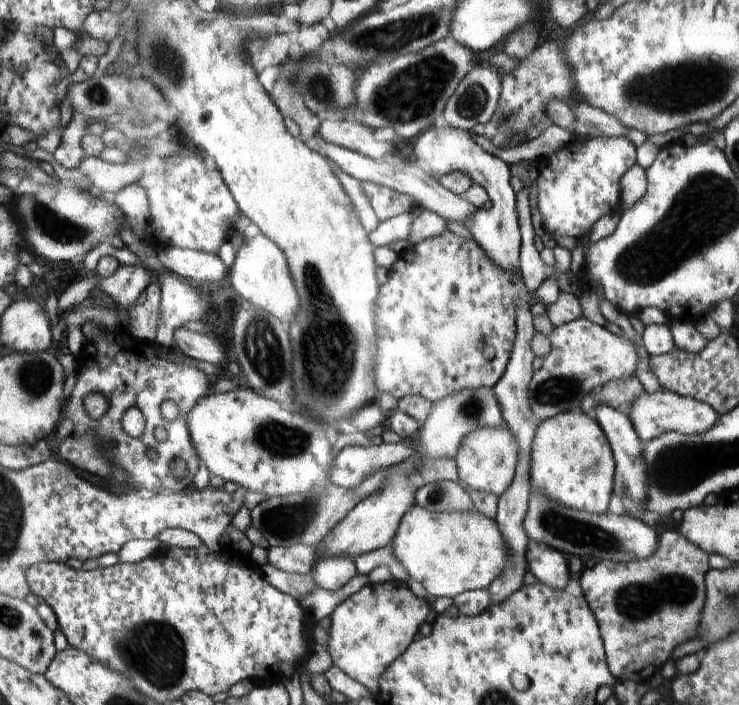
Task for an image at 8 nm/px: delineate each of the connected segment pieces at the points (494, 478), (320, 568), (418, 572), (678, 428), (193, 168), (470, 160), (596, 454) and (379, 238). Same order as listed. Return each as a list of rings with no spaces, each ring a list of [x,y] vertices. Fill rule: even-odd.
[[[506,425],[498,429],[481,427],[465,437],[454,460],[457,465],[457,476],[462,483],[475,492],[500,497],[511,487],[512,478],[515,478],[514,466],[518,466],[519,446]]]
[[[320,557],[312,576],[317,587],[336,591],[357,574],[353,562],[343,561],[340,557]]]
[[[416,502],[407,513],[395,540],[391,543],[394,554],[408,571],[410,577],[419,582],[428,592],[429,599],[454,598],[462,590],[489,589],[501,576],[508,564],[509,546],[500,525],[492,517],[472,509],[468,511],[429,512]]]
[[[669,390],[654,394],[645,392],[637,399],[629,418],[643,444],[668,432],[684,435],[708,433],[712,428],[716,428],[721,420],[721,416],[707,403],[679,396]]]
[[[176,154],[170,158],[161,157],[150,176],[142,176],[136,182],[148,196],[148,223],[160,228],[156,234],[160,244],[218,254],[220,246],[228,241],[232,226],[241,218],[240,209],[220,173],[206,169],[199,156]]]
[[[432,126],[430,130],[436,131],[438,140],[432,142],[432,132],[424,132],[424,136],[420,136],[420,140],[416,142],[416,156],[420,160],[426,160],[436,176],[460,172],[464,176],[469,176],[472,184],[478,184],[486,190],[492,207],[490,210],[477,208],[465,220],[463,226],[472,234],[474,241],[483,246],[483,249],[496,265],[507,271],[513,271],[522,277],[519,266],[521,233],[517,220],[516,193],[510,185],[512,175],[509,166],[502,159],[496,157],[493,151],[484,145],[482,139],[477,138],[472,131],[449,126],[444,126],[444,128]]]
[[[583,411],[562,412],[537,426],[531,451],[532,491],[541,491],[563,506],[603,514],[615,487],[615,456],[598,422]]]
[[[417,211],[402,213],[392,219],[382,221],[380,226],[371,232],[371,244],[375,247],[386,247],[390,242],[408,239],[417,215]]]

